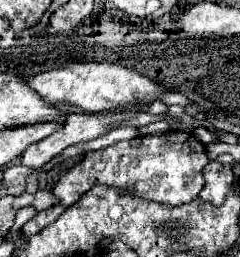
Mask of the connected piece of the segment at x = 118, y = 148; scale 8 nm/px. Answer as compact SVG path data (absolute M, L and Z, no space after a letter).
M168 130L160 136L158 134L138 136L128 142L118 142L108 148L88 152L82 158L82 162L78 162L76 166L72 166L70 170L66 170L58 176L58 180L52 188L52 192L60 200L58 208L50 208L46 212L36 214L22 226L22 232L26 236L30 236L30 234L36 234L38 230L42 230L48 222L58 218L62 208L68 208L70 204L78 202L78 198L84 192L88 192L88 188L92 188L94 184L116 186L116 188L134 192L140 198L162 202L162 204L172 204L172 206L192 202L204 186L202 168L206 166L206 162L208 162L206 146L194 134L172 132L172 130Z

